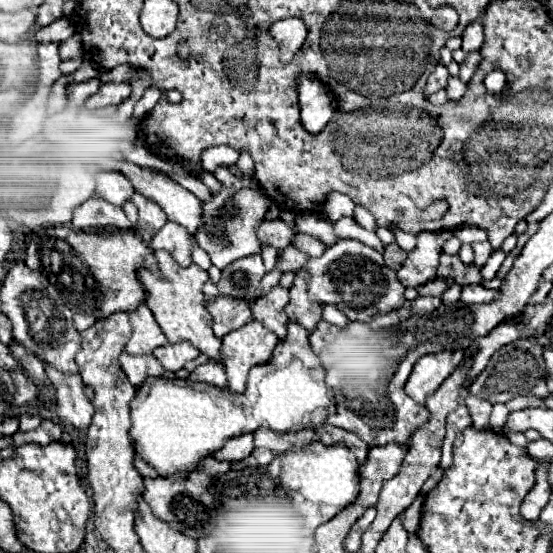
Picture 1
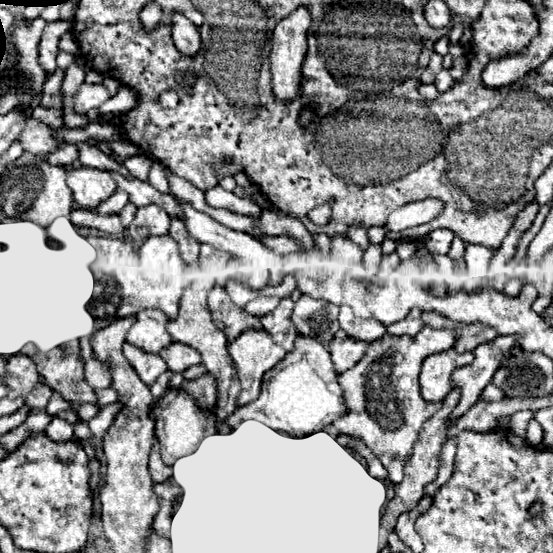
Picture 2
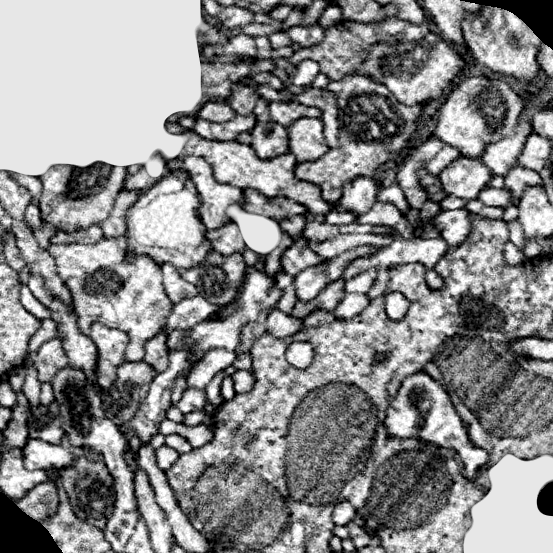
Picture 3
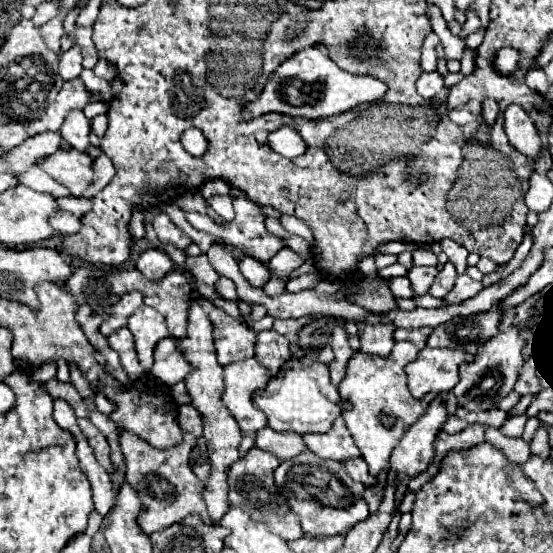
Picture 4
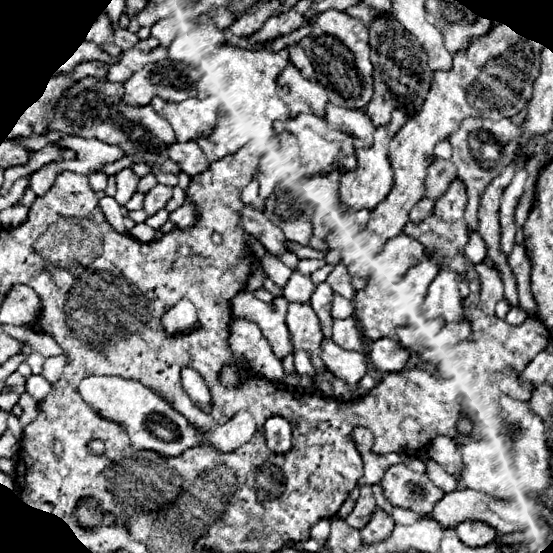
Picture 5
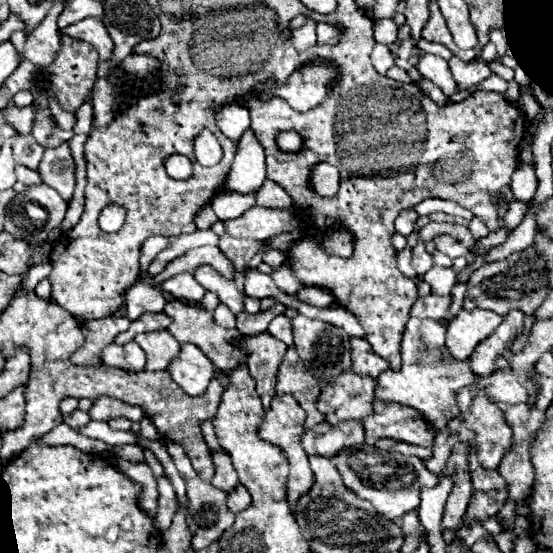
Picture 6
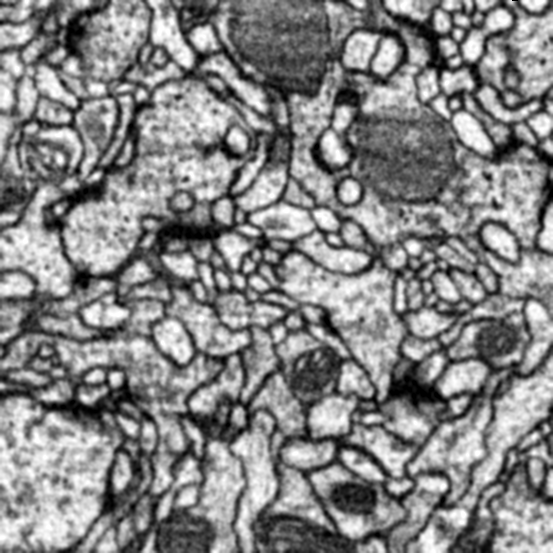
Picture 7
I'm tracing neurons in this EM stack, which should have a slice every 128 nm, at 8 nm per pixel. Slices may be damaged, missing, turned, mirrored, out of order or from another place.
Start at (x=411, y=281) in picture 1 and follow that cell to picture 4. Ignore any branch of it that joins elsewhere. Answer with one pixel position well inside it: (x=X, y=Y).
(x=403, y=289)

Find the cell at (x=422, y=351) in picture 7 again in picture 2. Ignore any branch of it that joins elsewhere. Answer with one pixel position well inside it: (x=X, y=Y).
(x=412, y=325)

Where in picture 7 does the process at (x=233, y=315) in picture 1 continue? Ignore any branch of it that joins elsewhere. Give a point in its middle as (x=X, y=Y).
(x=260, y=361)

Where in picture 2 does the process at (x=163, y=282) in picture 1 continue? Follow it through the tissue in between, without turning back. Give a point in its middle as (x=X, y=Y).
(x=194, y=327)

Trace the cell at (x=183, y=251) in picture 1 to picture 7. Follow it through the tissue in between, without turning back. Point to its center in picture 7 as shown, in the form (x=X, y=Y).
(x=138, y=272)

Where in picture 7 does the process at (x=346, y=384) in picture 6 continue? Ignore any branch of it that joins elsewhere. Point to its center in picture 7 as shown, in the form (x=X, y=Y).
(x=331, y=419)

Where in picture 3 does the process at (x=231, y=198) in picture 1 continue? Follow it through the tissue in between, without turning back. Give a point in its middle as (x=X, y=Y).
(x=312, y=230)

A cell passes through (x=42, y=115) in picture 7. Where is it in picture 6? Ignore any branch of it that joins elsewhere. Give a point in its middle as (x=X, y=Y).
(x=24, y=175)

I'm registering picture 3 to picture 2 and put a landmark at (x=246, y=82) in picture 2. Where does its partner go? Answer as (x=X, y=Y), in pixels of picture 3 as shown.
(x=450, y=369)

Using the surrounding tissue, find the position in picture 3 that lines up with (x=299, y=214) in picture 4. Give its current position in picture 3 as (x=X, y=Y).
(x=315, y=331)

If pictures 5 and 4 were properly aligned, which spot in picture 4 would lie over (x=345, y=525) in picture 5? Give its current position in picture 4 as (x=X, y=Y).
(x=96, y=101)

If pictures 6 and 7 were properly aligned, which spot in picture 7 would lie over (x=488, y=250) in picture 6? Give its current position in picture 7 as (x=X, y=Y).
(x=489, y=297)

